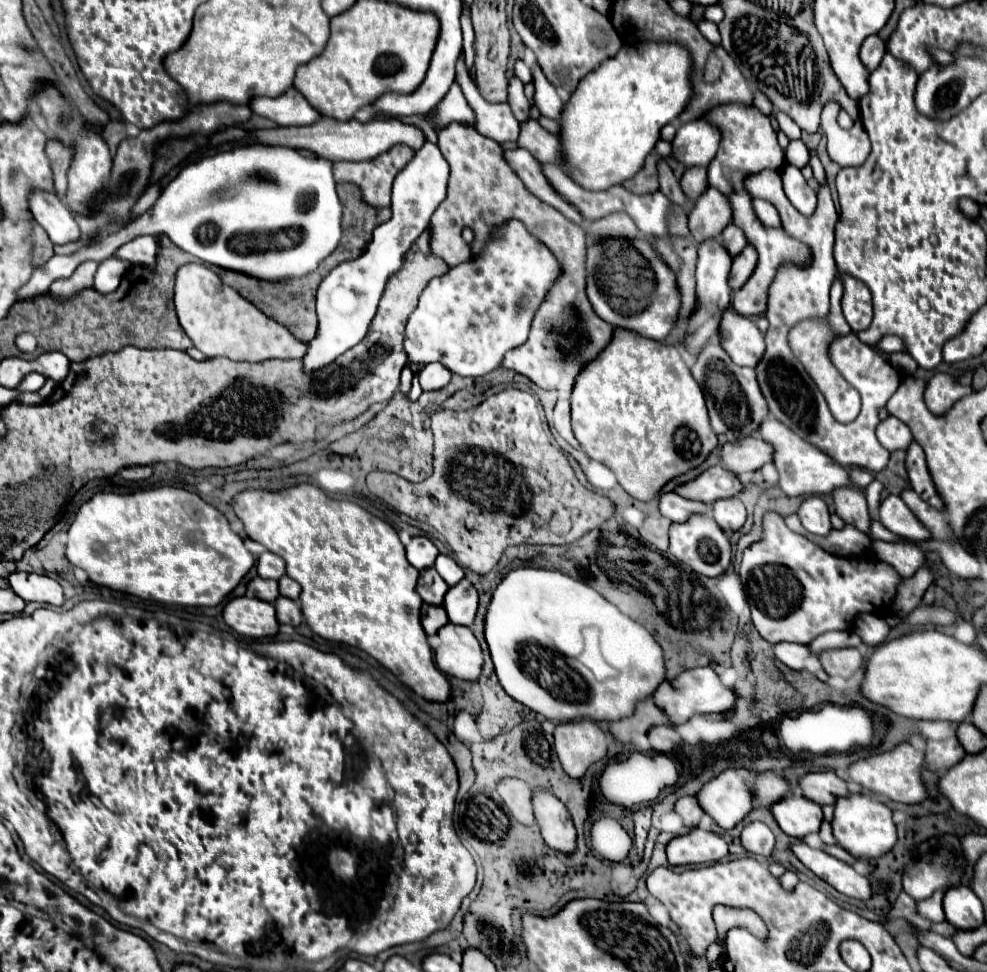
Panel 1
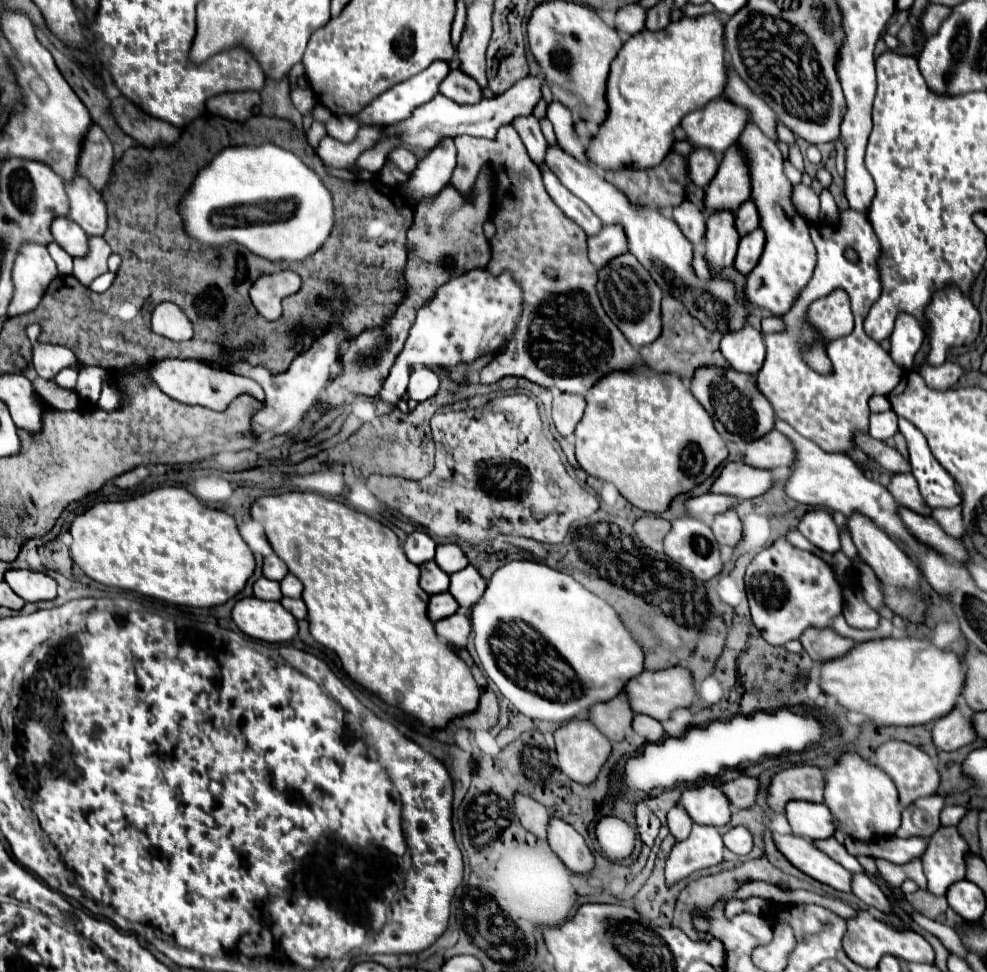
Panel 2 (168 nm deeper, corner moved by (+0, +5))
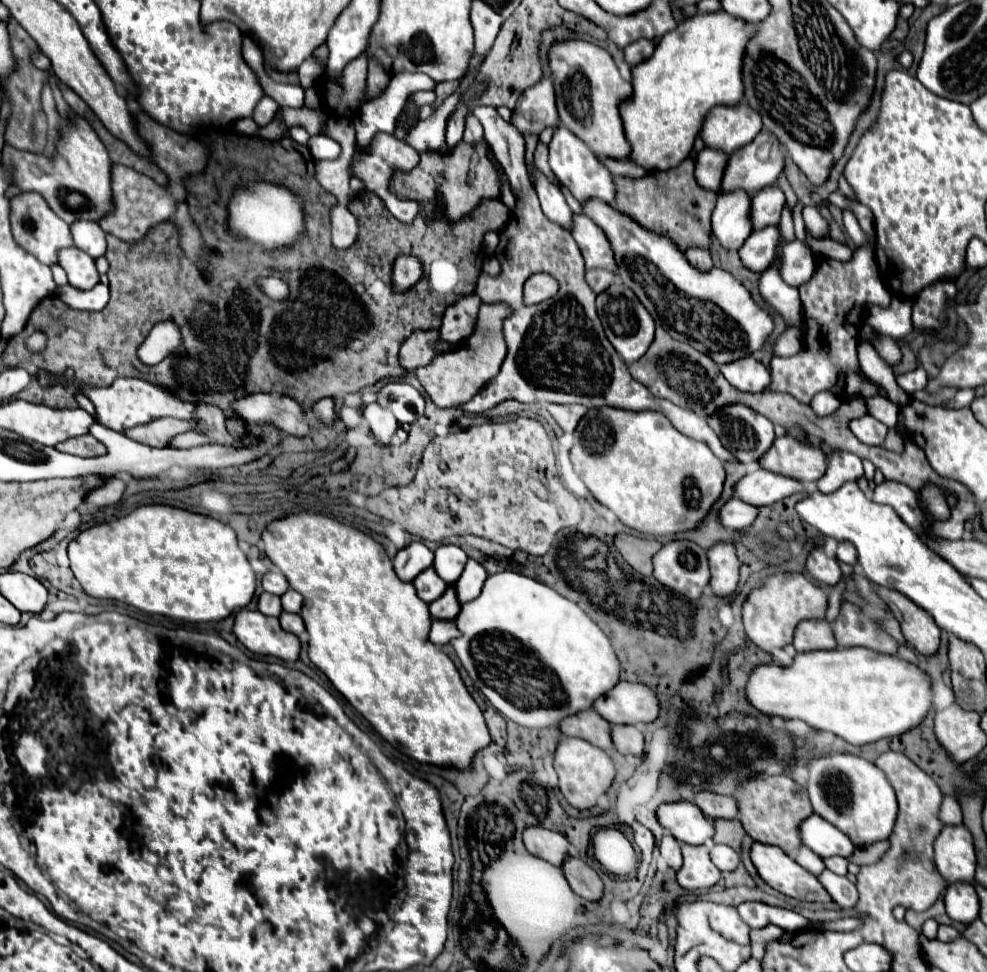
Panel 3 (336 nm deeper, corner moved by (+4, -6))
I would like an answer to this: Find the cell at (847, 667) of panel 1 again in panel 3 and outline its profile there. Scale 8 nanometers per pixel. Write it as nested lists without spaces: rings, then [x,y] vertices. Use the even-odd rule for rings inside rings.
[[[804,620],[796,626],[794,648],[798,652],[808,650],[834,650],[836,640],[828,620]]]

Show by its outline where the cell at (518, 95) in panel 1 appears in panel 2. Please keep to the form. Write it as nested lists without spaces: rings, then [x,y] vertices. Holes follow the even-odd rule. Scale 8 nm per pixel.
[[[530,113],[528,117],[516,117],[516,121],[512,121],[512,127],[518,131],[520,139],[524,141],[528,155],[532,157],[532,161],[536,165],[540,165],[544,161],[544,151],[546,151],[546,139],[540,131],[538,119]]]

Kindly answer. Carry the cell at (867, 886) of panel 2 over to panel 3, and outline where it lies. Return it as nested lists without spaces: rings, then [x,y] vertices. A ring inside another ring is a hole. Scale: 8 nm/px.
[[[824,870],[818,880],[830,894],[832,902],[836,902],[840,908],[852,908],[858,902],[858,890],[846,876],[838,876],[830,870]]]

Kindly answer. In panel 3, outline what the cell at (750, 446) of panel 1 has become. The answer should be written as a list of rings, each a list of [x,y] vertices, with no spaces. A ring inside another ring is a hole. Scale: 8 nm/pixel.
[[[786,434],[774,440],[768,456],[762,456],[758,466],[798,482],[816,482],[826,472],[826,454],[808,438],[796,440]]]

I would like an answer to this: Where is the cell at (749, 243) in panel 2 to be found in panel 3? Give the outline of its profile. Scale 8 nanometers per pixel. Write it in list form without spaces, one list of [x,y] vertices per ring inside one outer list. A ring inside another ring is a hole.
[[[778,224],[764,226],[760,230],[754,230],[752,236],[748,236],[744,246],[740,248],[740,258],[750,270],[764,272],[774,262],[778,246],[780,246]]]

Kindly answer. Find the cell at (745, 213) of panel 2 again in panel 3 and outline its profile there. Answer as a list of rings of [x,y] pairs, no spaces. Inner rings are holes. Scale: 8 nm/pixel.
[[[768,186],[768,188],[762,188],[760,192],[756,192],[754,200],[752,200],[752,224],[754,224],[754,228],[778,224],[784,202],[786,202],[786,196],[778,186]]]

